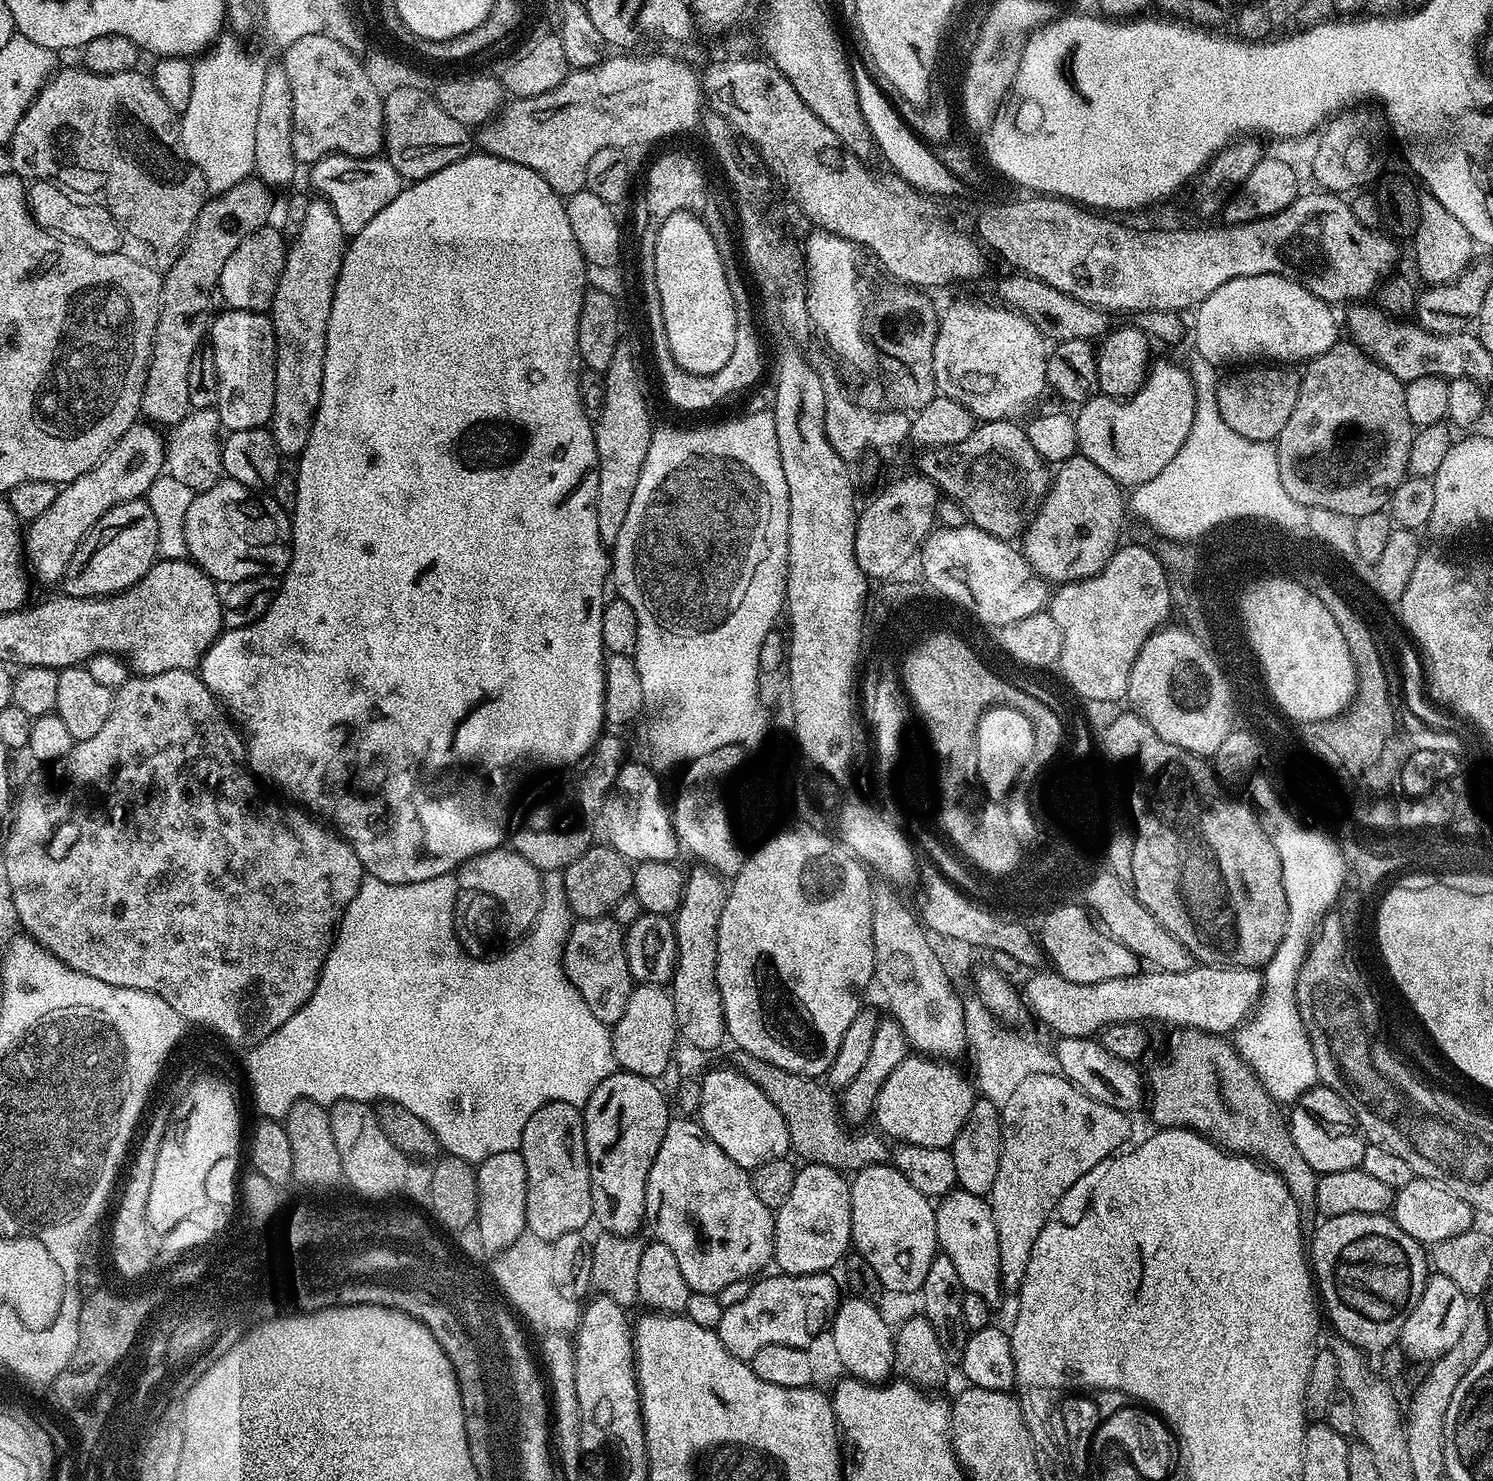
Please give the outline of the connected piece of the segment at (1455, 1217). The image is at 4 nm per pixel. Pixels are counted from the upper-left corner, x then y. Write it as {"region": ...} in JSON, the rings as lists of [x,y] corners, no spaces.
{"region":[[[1413,1178],[1406,1182],[1406,1186],[1399,1188],[1392,1202],[1390,1215],[1398,1227],[1406,1230],[1406,1234],[1410,1234],[1419,1244],[1435,1246],[1446,1238],[1469,1232],[1474,1226],[1474,1209],[1464,1201],[1459,1191],[1453,1190],[1447,1183],[1436,1178],[1428,1179],[1432,1180]]]}

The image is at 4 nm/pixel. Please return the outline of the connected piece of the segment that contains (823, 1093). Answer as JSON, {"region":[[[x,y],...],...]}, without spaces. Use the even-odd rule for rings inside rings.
{"region":[[[736,1050],[733,1053],[730,1060],[731,1067],[750,1082],[754,1082],[754,1086],[758,1086],[762,1094],[766,1094],[766,1098],[774,1102],[778,1114],[782,1114],[788,1127],[788,1143],[791,1151],[797,1152],[802,1158],[801,1161],[809,1164],[825,1164],[845,1174],[855,1174],[866,1166],[883,1164],[889,1159],[890,1148],[883,1144],[885,1141],[875,1131],[872,1131],[873,1133],[856,1131],[845,1123],[837,1101],[836,1104],[832,1101],[833,1093],[819,1079],[782,1070],[782,1066],[774,1066],[774,1062],[754,1058],[754,1054],[749,1052]]]}

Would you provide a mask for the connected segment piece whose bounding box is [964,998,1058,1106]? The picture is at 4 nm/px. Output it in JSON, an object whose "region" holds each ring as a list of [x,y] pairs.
{"region":[[[973,998],[972,1001],[969,999],[965,1003],[964,1021],[968,1045],[976,1058],[977,1072],[974,1078],[983,1099],[1003,1106],[1010,1094],[1018,1090],[1020,1083],[1026,1082],[1026,1078],[1034,1078],[1034,1074],[1053,1074],[1057,1071],[1056,1054],[1051,1047],[1043,1048],[1038,1041],[1011,1032],[1008,1029],[1011,1027],[1005,1021],[999,1020],[979,998]]]}

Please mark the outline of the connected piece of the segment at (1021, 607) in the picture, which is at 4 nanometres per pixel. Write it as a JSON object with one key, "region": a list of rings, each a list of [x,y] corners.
{"region":[[[965,522],[957,528],[940,526],[929,532],[918,553],[918,561],[920,560],[921,566],[924,567],[924,576],[934,591],[941,592],[944,596],[952,596],[956,592],[957,580],[964,591],[965,602],[972,604],[973,610],[976,611],[972,612],[977,621],[985,620],[988,624],[1009,626],[1036,612],[1045,611],[1050,600],[1049,585],[1029,566],[1023,551],[1016,549],[1015,552],[1012,546],[1009,541],[999,540],[986,530],[975,528],[970,522]]]}

